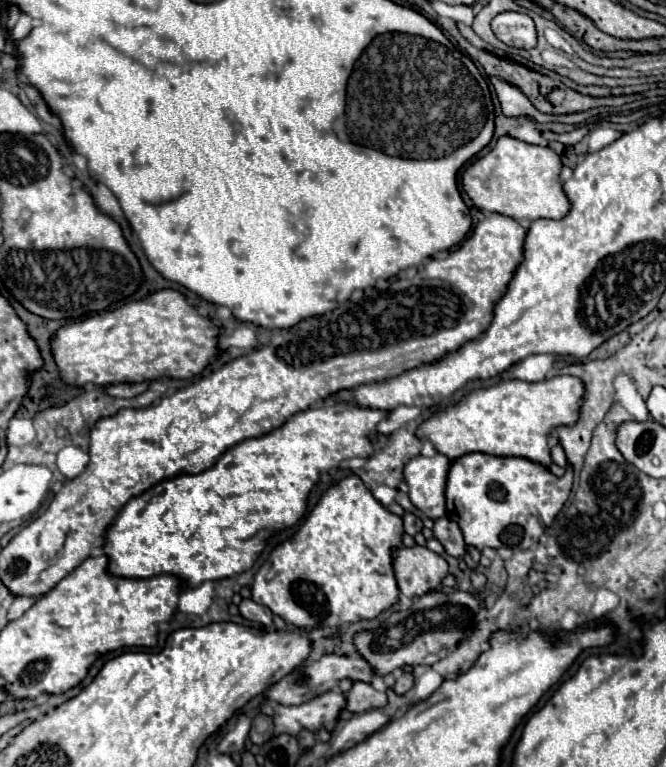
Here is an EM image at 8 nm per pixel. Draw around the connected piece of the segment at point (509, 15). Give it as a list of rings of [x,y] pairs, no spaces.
[[[516,11],[498,13],[492,19],[492,31],[502,43],[510,47],[532,49],[536,45],[534,21],[526,13],[516,13]]]

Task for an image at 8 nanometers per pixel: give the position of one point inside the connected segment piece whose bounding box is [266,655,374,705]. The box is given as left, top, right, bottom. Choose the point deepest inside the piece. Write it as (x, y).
(303, 683)

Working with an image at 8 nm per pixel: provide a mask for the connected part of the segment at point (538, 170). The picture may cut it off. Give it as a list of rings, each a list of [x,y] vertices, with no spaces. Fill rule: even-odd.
[[[500,137],[496,145],[462,173],[462,189],[480,211],[494,211],[520,219],[562,219],[570,211],[560,183],[560,157],[550,147],[530,145],[514,137]]]

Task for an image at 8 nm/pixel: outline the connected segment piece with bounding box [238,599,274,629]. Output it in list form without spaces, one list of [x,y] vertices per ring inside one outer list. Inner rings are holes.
[[[242,599],[242,603],[240,603],[240,615],[244,617],[244,619],[248,619],[248,621],[254,621],[254,623],[260,623],[262,627],[266,627],[266,629],[272,629],[274,625],[272,625],[272,611],[268,609],[268,607],[264,607],[264,605],[258,605],[258,603],[254,603],[252,599]]]

